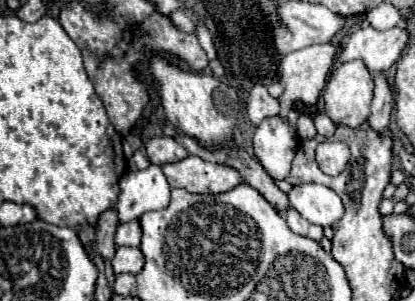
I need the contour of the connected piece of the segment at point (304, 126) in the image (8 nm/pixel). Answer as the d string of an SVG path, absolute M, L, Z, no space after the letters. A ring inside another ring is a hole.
M301 115L301 117L299 117L297 127L299 127L299 137L301 137L301 139L313 139L313 137L317 135L315 125L313 125L313 119L307 117L307 115Z

